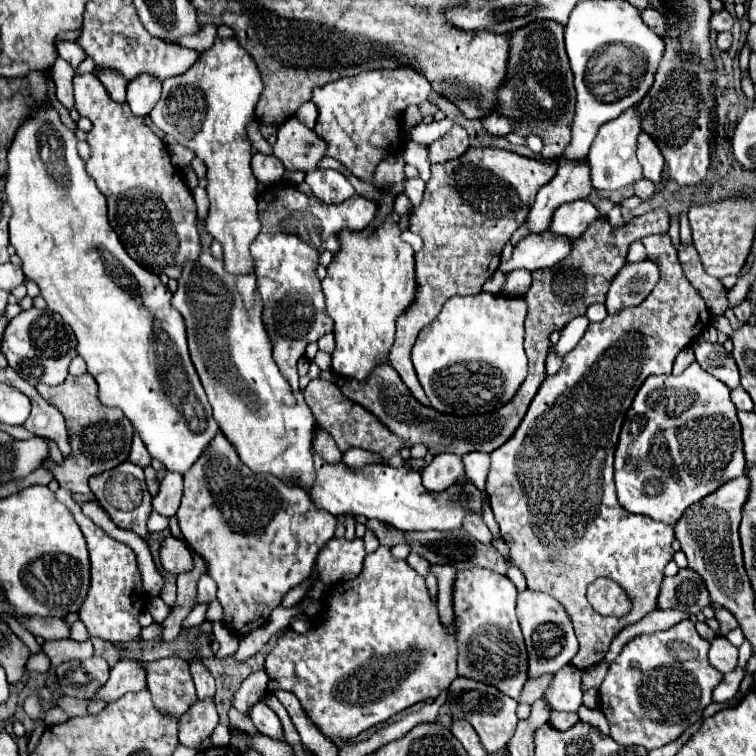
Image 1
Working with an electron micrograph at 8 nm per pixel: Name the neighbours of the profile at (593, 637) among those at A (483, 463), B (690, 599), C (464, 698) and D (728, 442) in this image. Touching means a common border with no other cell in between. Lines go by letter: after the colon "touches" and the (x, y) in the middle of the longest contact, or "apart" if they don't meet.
A: touches (488, 472)
B: touches (658, 592)
C: apart
D: touches (614, 459)

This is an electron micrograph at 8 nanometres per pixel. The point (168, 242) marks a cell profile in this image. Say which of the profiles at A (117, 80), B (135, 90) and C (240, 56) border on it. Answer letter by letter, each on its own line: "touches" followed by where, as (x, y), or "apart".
A: touches (109, 94)
B: touches (133, 113)
C: touches (154, 128)

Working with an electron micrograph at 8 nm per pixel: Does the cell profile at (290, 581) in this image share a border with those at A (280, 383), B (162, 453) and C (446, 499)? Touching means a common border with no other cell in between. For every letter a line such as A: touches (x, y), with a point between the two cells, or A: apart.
A: touches (254, 470)
B: touches (203, 452)
C: touches (319, 506)

